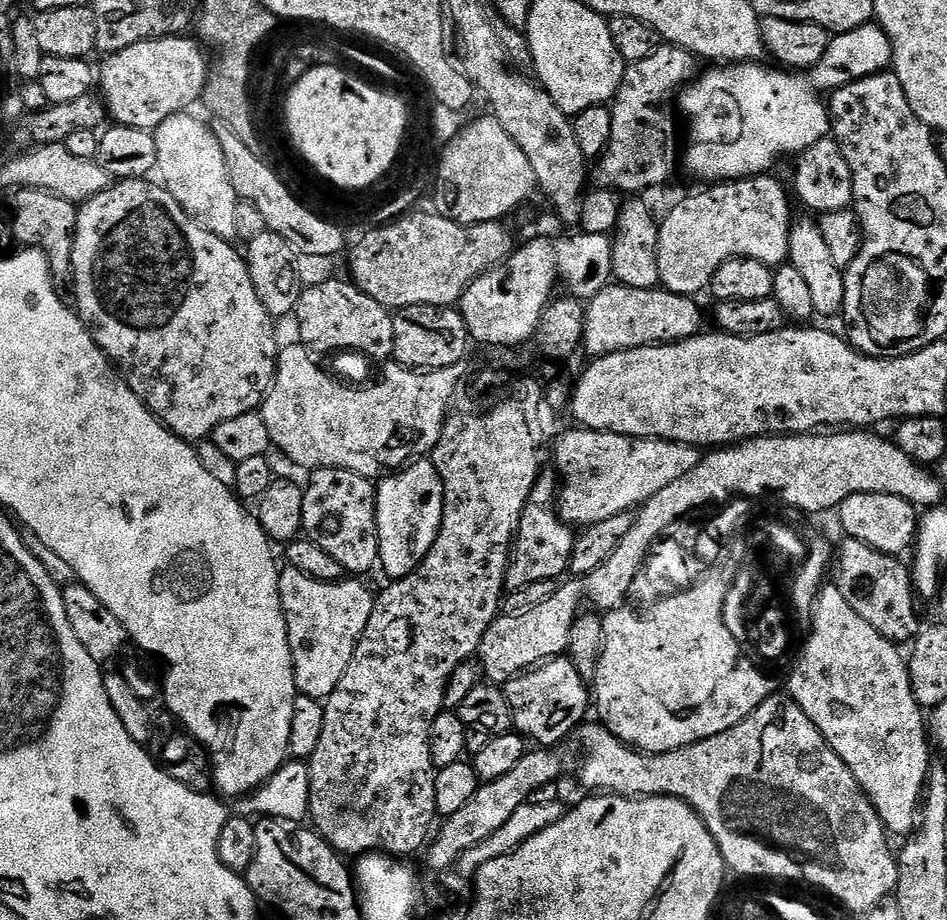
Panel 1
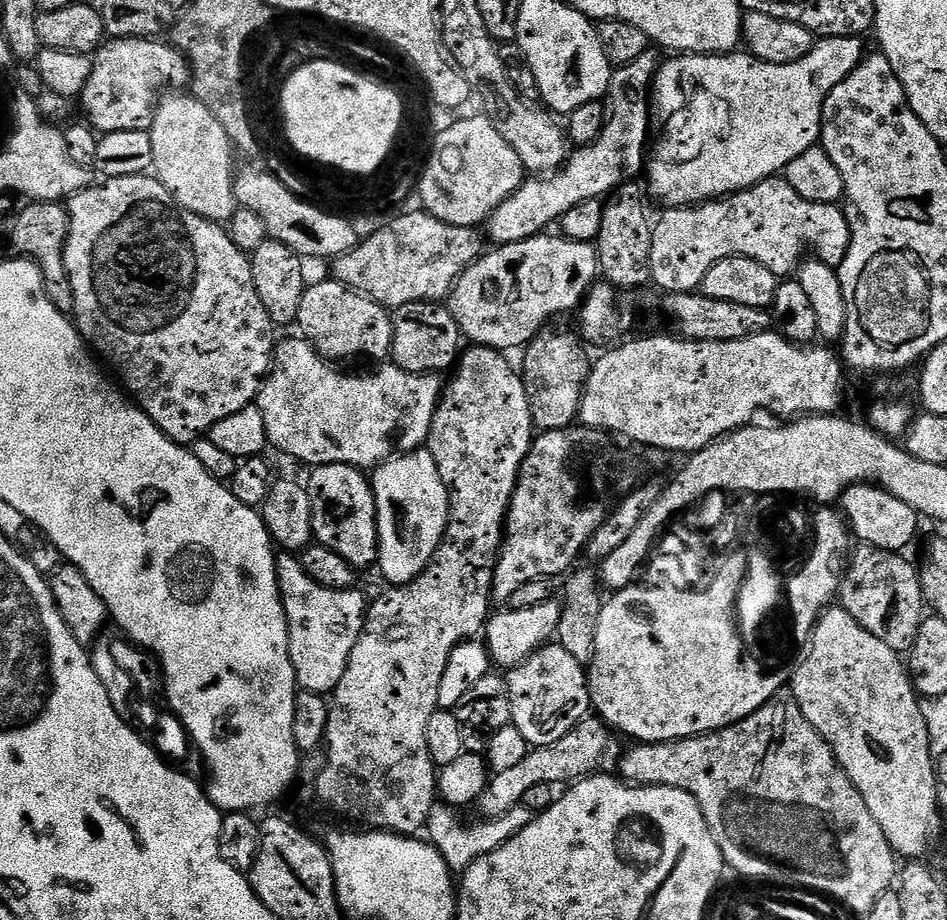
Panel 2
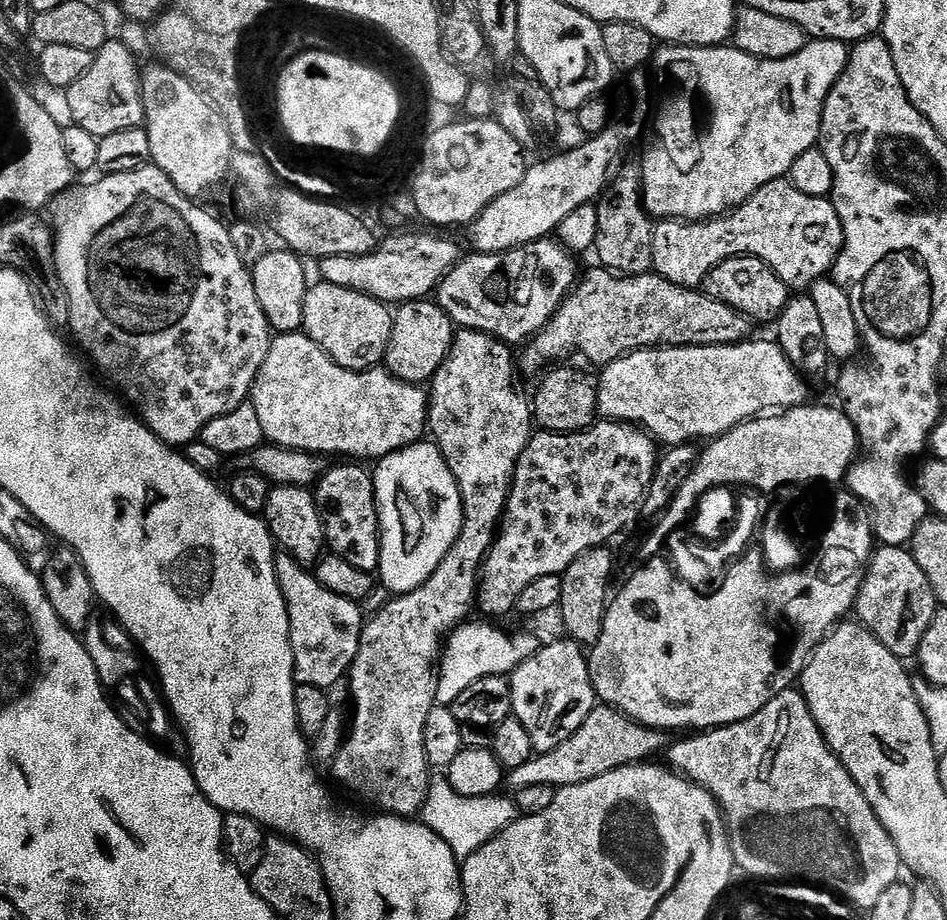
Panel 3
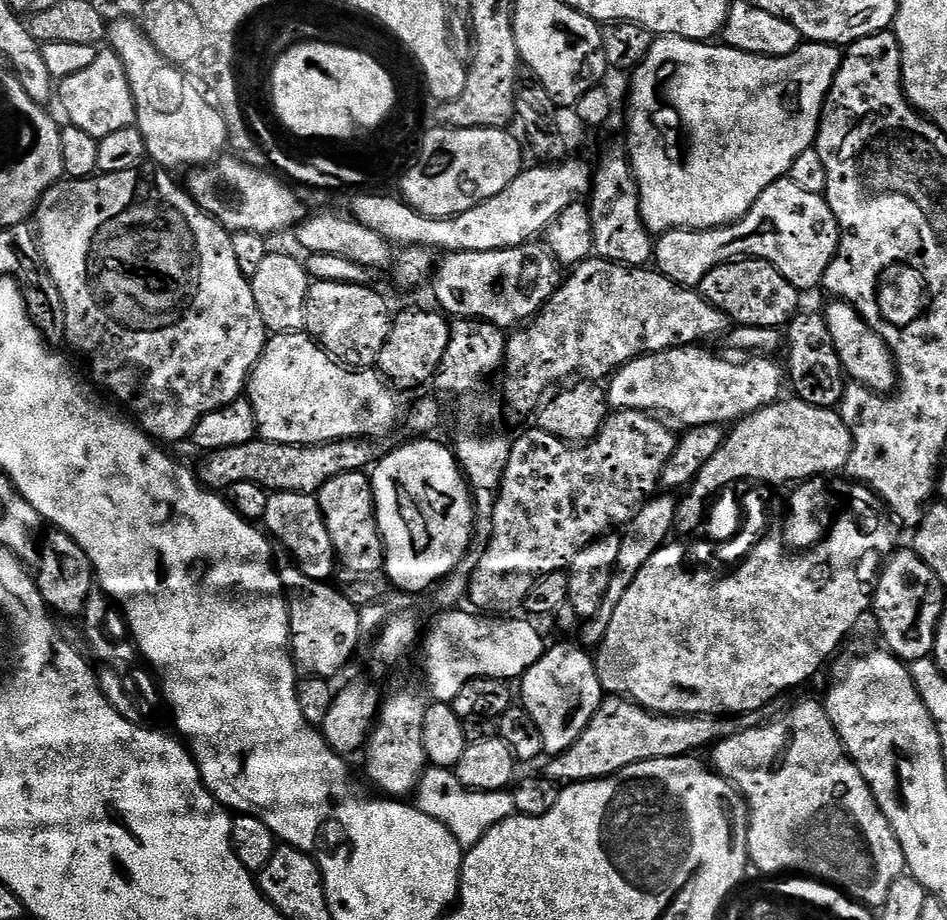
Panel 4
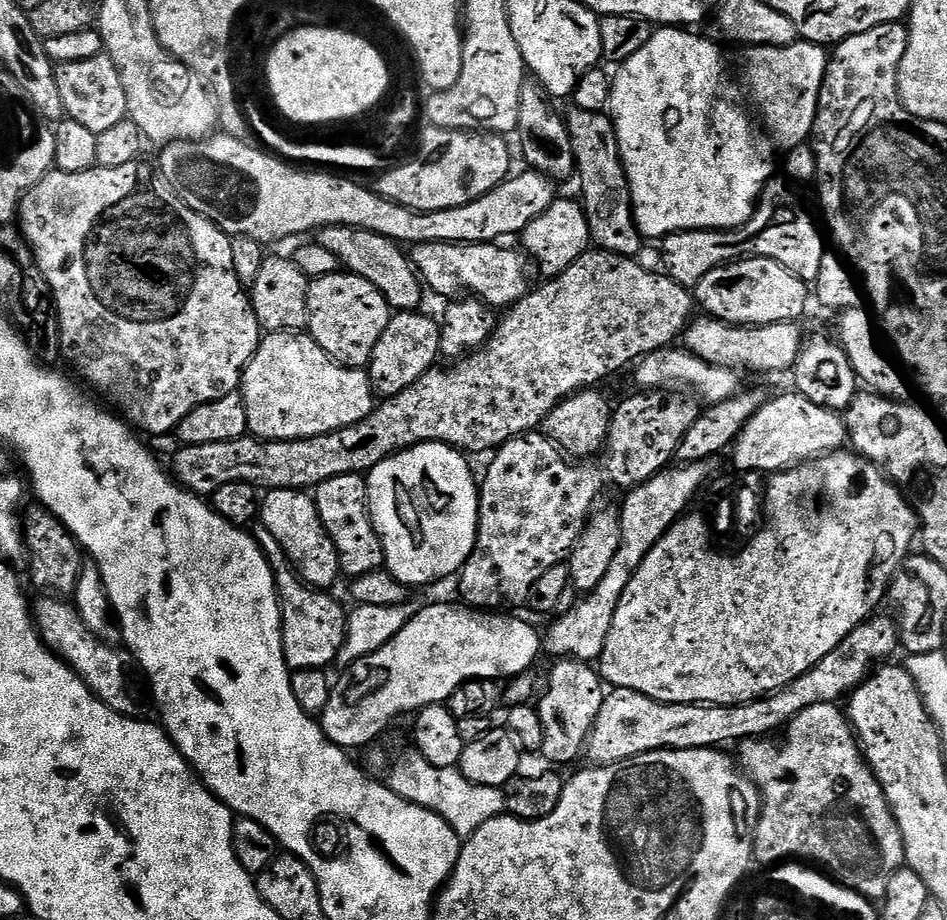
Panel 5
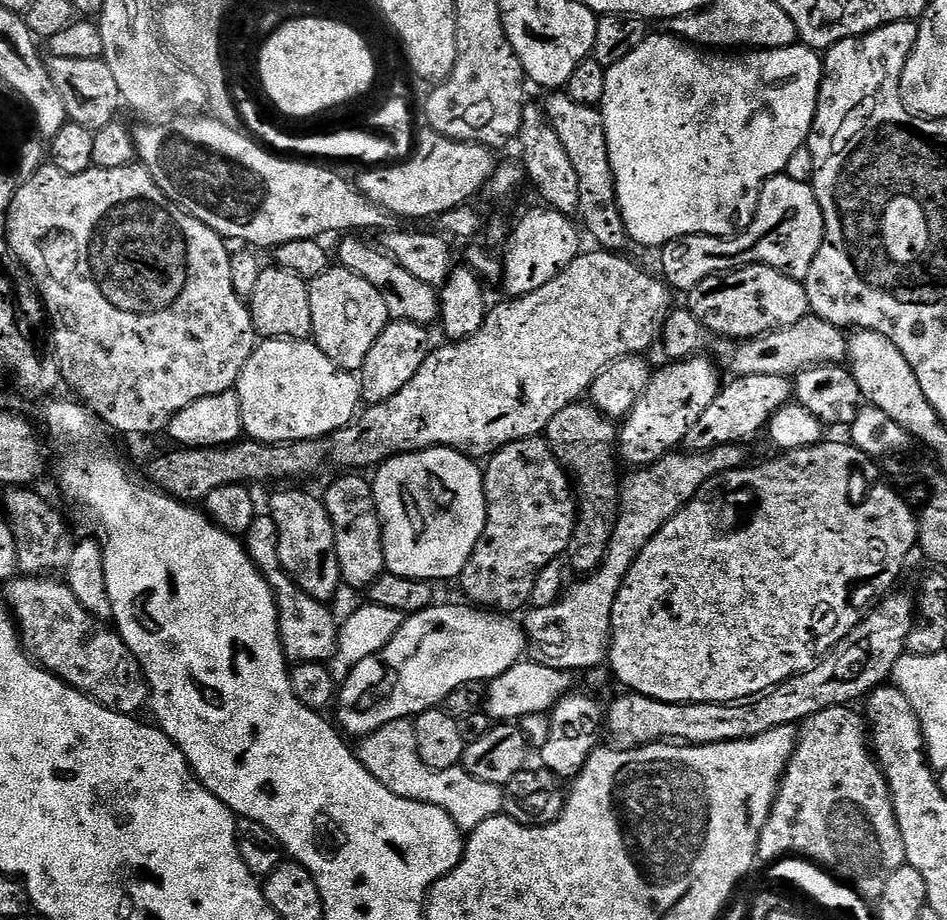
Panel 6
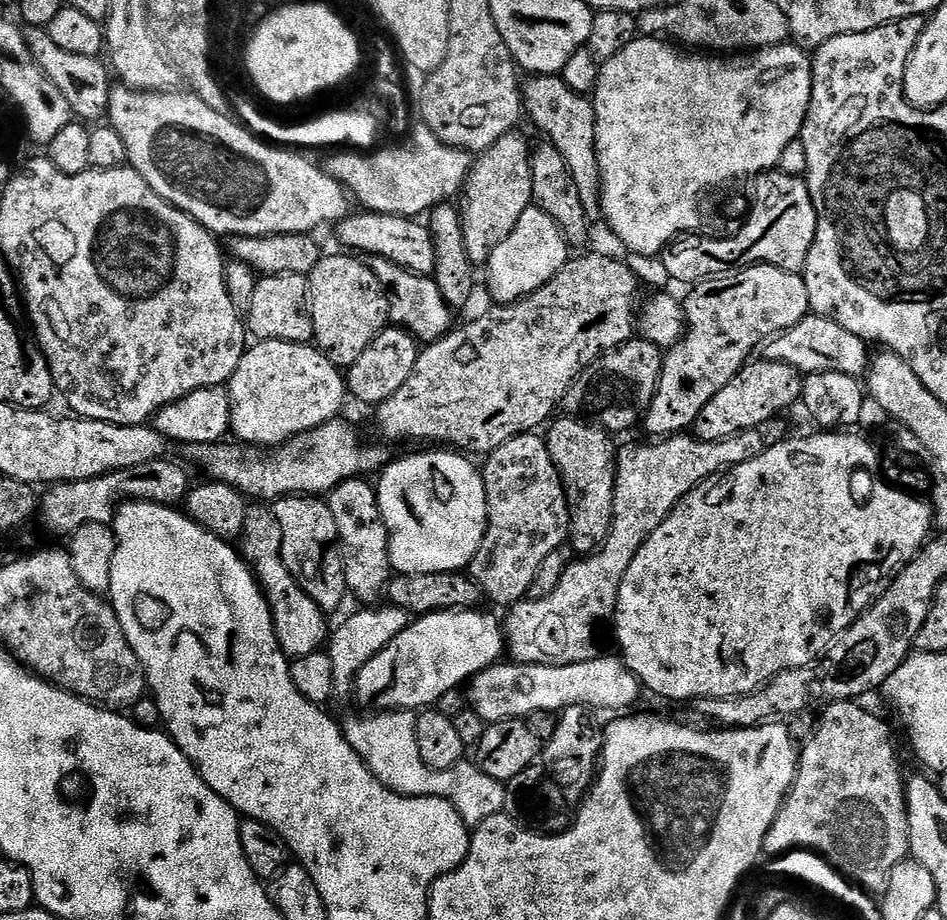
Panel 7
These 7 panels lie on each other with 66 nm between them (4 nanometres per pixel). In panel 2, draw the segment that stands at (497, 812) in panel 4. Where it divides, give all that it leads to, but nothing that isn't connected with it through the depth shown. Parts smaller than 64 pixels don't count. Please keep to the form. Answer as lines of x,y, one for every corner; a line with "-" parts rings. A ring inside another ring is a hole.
444,802
437,803
432,809
432,816
428,819
426,829
427,839
439,849
448,868
454,874
462,874
478,858
489,856
498,846
502,846
514,834
518,834
527,824
534,819
534,813
531,812
523,803
514,806
504,816
493,816
491,818
477,819
477,824
464,824
464,820
459,816
461,814
455,807
449,807

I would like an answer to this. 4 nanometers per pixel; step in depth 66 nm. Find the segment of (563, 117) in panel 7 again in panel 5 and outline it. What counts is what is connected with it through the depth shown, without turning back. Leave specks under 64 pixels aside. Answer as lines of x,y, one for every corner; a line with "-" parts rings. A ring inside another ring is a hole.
572,110
572,113
567,113
566,125
580,180
578,200
590,226
592,244
602,252
629,258
639,257
642,237
630,203
628,179
624,173
624,163
620,160
620,147
616,141
612,117
604,112

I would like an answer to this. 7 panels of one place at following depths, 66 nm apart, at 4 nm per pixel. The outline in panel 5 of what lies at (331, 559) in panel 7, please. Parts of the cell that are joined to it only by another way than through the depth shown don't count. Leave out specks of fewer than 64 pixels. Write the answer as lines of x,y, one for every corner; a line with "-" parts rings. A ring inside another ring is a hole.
273,488
263,493
260,502
259,523
282,546
284,557
297,576
310,588
331,589
336,576
341,575
338,550
316,509
316,501
307,491
298,488

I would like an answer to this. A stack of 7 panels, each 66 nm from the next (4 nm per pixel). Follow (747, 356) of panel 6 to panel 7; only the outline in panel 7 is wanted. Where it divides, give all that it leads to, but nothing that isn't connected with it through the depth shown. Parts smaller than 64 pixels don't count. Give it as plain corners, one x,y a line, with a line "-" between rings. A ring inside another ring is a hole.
809,314
802,322
798,322
790,330
780,332
763,345
763,359
770,363
784,363
800,374
814,372
833,372
847,376
863,377
866,372
866,342
850,330
846,330
837,320
825,316

